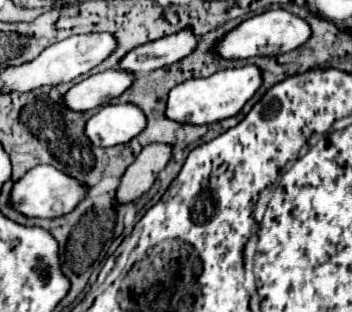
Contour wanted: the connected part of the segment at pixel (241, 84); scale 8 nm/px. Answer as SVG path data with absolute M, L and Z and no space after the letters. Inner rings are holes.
M243 65L243 67L231 67L213 73L211 77L203 79L189 79L169 91L167 109L165 115L171 121L177 123L189 123L189 125L209 125L217 123L221 119L233 117L241 111L241 107L253 97L253 93L261 85L261 71L255 65Z

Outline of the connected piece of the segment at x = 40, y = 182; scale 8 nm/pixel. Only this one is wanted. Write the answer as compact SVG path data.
M37 165L27 171L11 189L9 205L15 207L25 217L61 217L75 209L75 205L85 197L85 187L65 173L53 169L51 165Z

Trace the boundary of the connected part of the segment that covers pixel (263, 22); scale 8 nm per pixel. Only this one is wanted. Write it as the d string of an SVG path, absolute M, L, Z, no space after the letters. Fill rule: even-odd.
M283 9L277 11L265 11L261 15L255 15L251 19L245 19L235 29L231 29L225 37L221 37L213 51L217 51L223 59L251 59L251 57L273 57L287 51L297 49L309 39L309 25L299 19L293 13L287 13Z

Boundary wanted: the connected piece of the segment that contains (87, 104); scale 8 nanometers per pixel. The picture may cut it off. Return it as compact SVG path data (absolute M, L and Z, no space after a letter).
M117 69L91 75L75 83L63 95L63 105L69 111L89 111L99 105L107 105L115 101L133 83L133 79L135 79L133 73L125 73Z

